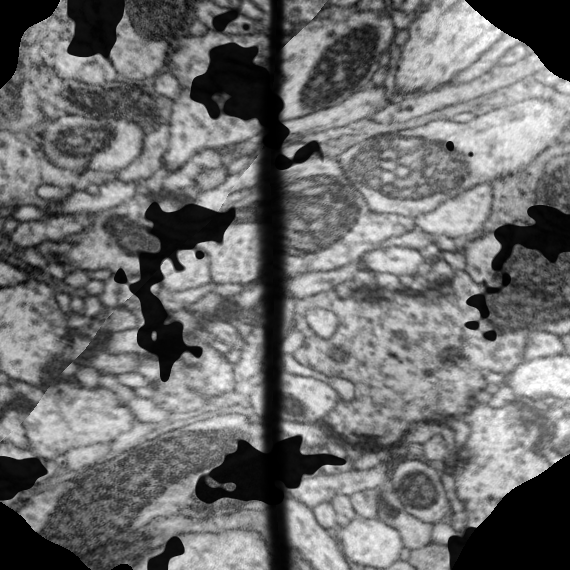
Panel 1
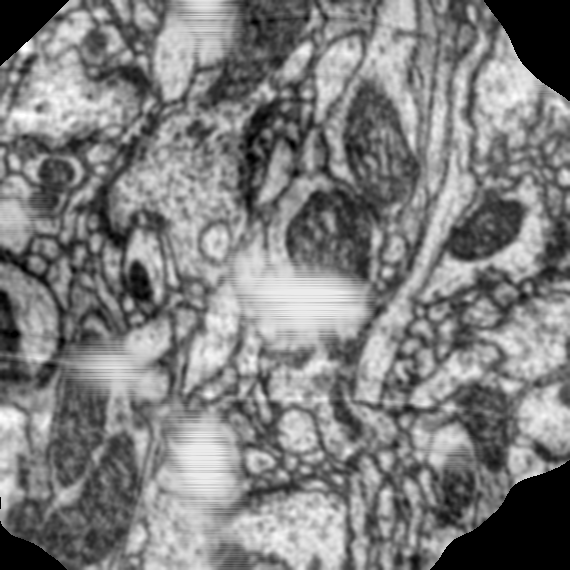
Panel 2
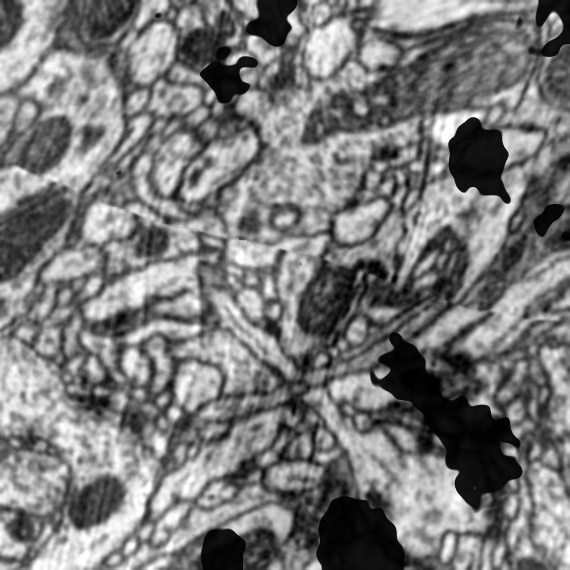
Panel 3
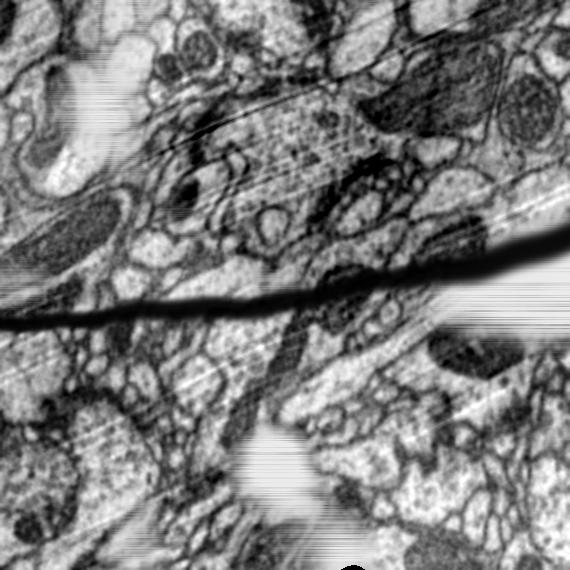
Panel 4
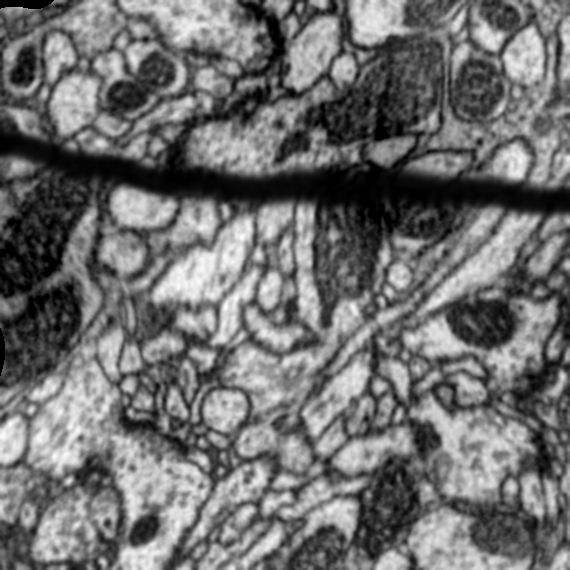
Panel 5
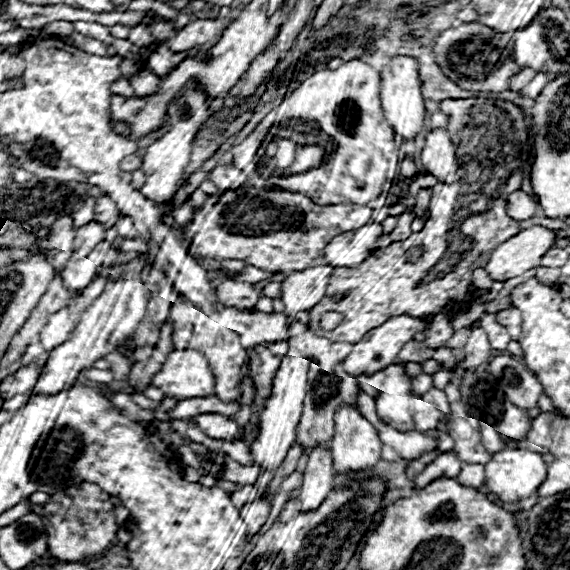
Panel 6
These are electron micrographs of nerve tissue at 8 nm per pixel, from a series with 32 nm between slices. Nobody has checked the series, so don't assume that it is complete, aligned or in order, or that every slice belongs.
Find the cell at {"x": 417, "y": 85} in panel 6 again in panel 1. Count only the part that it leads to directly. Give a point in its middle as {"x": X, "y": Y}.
{"x": 464, "y": 213}

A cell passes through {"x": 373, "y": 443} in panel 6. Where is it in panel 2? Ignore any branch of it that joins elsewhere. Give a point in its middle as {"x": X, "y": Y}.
{"x": 141, "y": 347}

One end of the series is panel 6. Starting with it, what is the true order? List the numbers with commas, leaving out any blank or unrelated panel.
6, 3, 5, 2, 4, 1

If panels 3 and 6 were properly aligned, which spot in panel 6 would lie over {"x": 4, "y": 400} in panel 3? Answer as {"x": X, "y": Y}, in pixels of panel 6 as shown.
{"x": 176, "y": 544}

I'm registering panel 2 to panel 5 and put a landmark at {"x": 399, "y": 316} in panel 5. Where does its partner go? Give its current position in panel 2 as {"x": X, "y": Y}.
{"x": 401, "y": 286}

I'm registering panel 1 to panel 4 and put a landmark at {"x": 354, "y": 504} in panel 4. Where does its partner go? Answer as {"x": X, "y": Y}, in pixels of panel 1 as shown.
{"x": 152, "y": 109}

